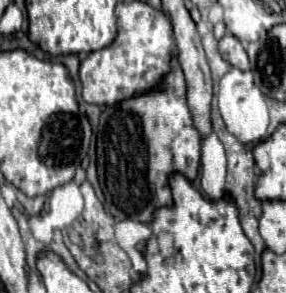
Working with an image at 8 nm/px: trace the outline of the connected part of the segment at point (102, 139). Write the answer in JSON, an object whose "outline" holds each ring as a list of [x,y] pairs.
{"outline":[[[178,57],[170,59],[170,71],[150,91],[136,93],[112,107],[106,107],[98,123],[98,179],[112,215],[146,223],[152,211],[170,205],[170,173],[184,173],[196,179],[200,167],[202,137],[194,127],[192,111],[186,103],[188,83]]]}

